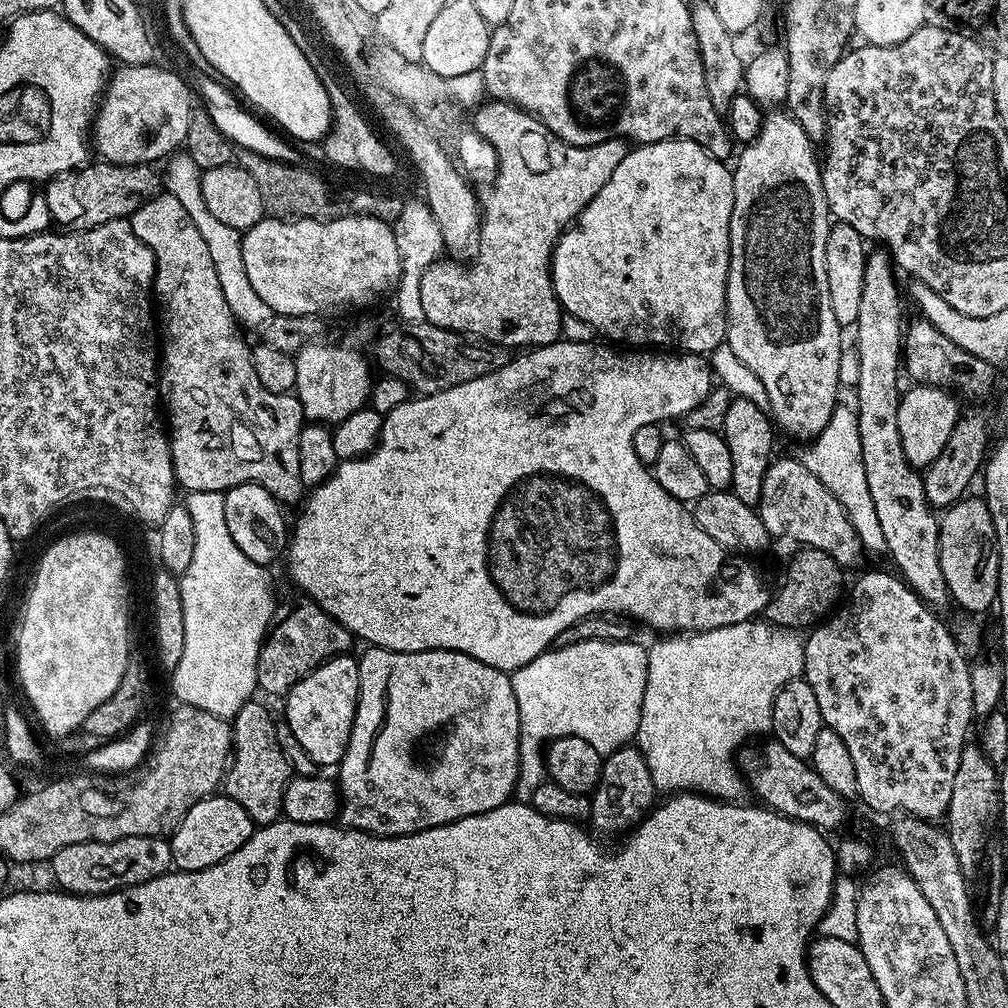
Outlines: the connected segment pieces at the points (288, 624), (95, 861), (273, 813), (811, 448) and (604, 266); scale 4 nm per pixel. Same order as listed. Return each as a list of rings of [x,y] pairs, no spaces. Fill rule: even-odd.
[[[299,598],[292,600],[289,604],[284,604],[275,609],[272,622],[267,636],[260,643],[260,653],[258,654],[258,674],[256,675],[256,686],[261,693],[265,692],[268,696],[283,698],[288,695],[298,681],[306,678],[317,668],[322,666],[327,660],[332,660],[335,656],[345,655],[348,648],[354,644],[352,633],[348,632],[334,619],[326,610],[322,610],[313,600]]]
[[[139,836],[138,838],[122,838],[115,840],[113,844],[110,842],[78,842],[70,846],[62,846],[62,850],[58,850],[58,854],[54,854],[50,861],[52,867],[52,876],[56,879],[55,887],[57,889],[71,892],[74,896],[102,896],[106,892],[116,892],[119,888],[129,888],[135,884],[142,882],[150,882],[150,878],[158,878],[163,872],[169,871],[173,867],[172,862],[172,845],[163,836]]]
[[[253,698],[243,704],[231,721],[234,751],[224,774],[222,788],[231,800],[246,810],[246,814],[250,814],[253,825],[263,826],[281,819],[284,791],[290,779],[290,765],[276,737],[277,721],[272,720],[267,706],[258,701]]]
[[[838,404],[834,414],[831,415],[830,422],[805,448],[807,449],[803,454],[800,454],[801,463],[844,507],[849,522],[853,524],[861,540],[863,551],[868,554],[870,552],[887,553],[886,537],[882,535],[878,513],[874,511],[874,501],[870,499],[870,486],[866,486],[866,470],[862,458],[857,411],[851,405],[848,407]]]
[[[677,138],[633,147],[624,155],[622,162],[618,162],[618,170],[610,174],[610,182],[606,182],[606,186],[602,186],[602,190],[594,194],[594,198],[580,211],[574,223],[560,235],[560,241],[552,251],[552,288],[556,291],[561,309],[574,318],[588,322],[601,337],[609,336],[604,337],[609,341],[621,340],[624,343],[621,345],[624,346],[711,354],[725,343],[728,330],[726,286],[730,262],[730,210],[734,210],[732,168],[725,161],[714,158],[702,146],[698,146],[692,140]]]

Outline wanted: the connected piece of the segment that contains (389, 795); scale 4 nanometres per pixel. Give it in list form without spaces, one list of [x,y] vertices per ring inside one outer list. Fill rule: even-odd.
[[[369,647],[367,651],[368,653],[364,657],[361,655],[358,660],[360,693],[348,745],[338,765],[339,823],[345,828],[370,832],[373,836],[409,836],[411,832],[452,824],[456,820],[477,816],[486,810],[494,810],[498,806],[509,803],[520,773],[520,715],[518,702],[514,698],[511,675],[498,671],[494,666],[486,666],[486,662],[478,662],[478,658],[470,658],[461,652],[451,652],[441,648],[429,652],[395,652],[385,648]]]

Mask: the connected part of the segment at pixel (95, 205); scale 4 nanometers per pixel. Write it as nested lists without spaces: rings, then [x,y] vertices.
[[[92,162],[85,165],[75,178],[75,193],[82,205],[83,215],[71,224],[71,229],[84,232],[108,221],[127,219],[137,211],[145,200],[151,200],[162,188],[162,178],[153,165],[110,164]]]

